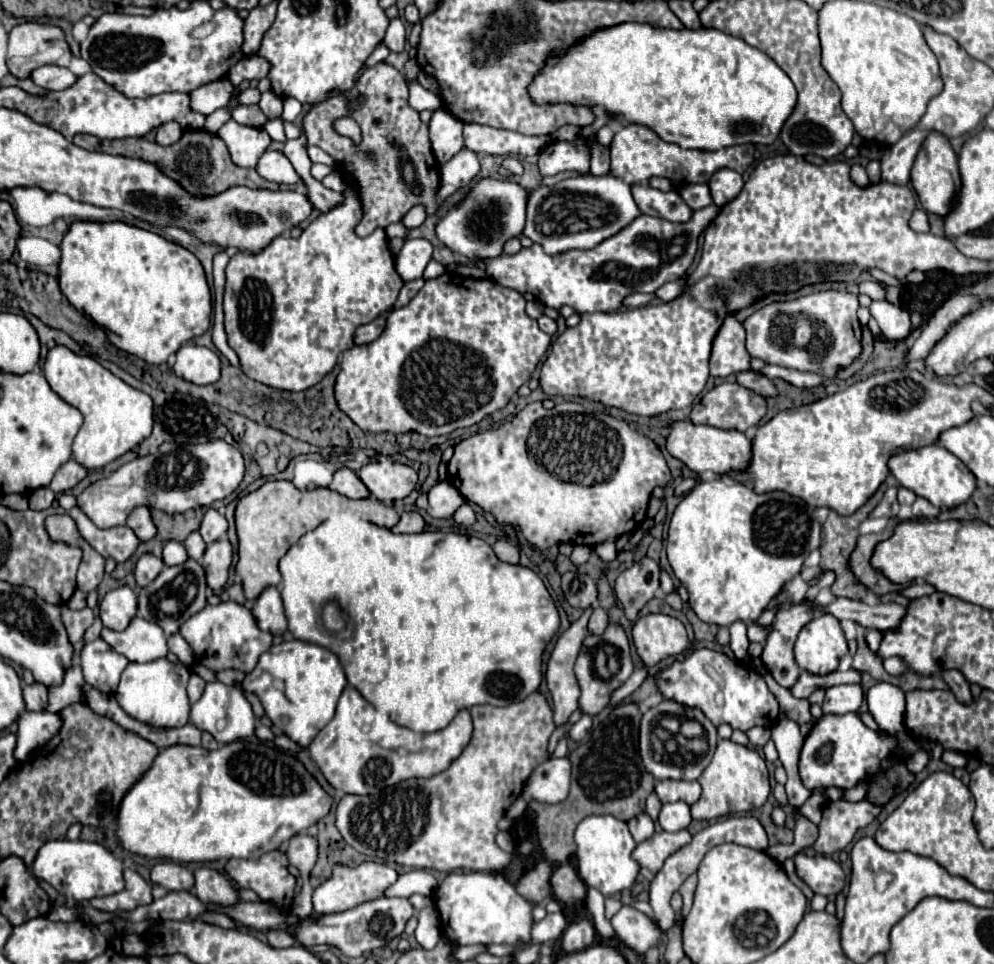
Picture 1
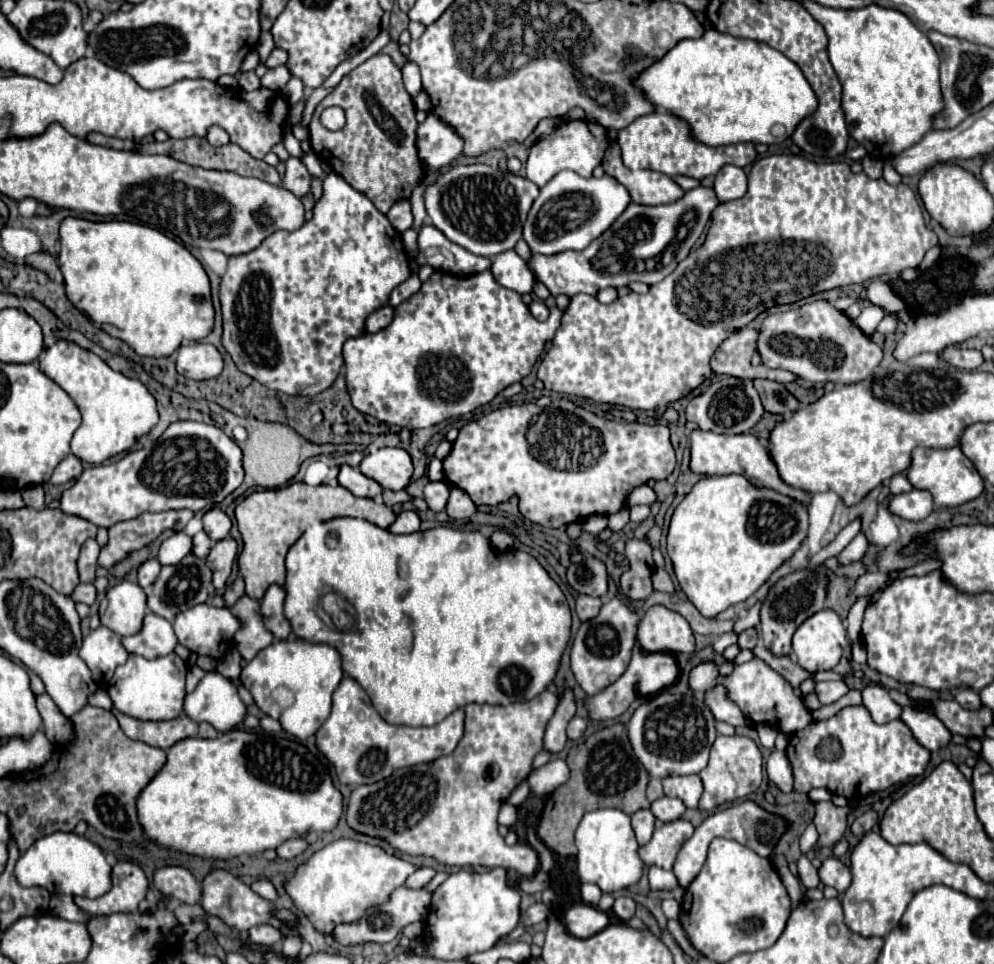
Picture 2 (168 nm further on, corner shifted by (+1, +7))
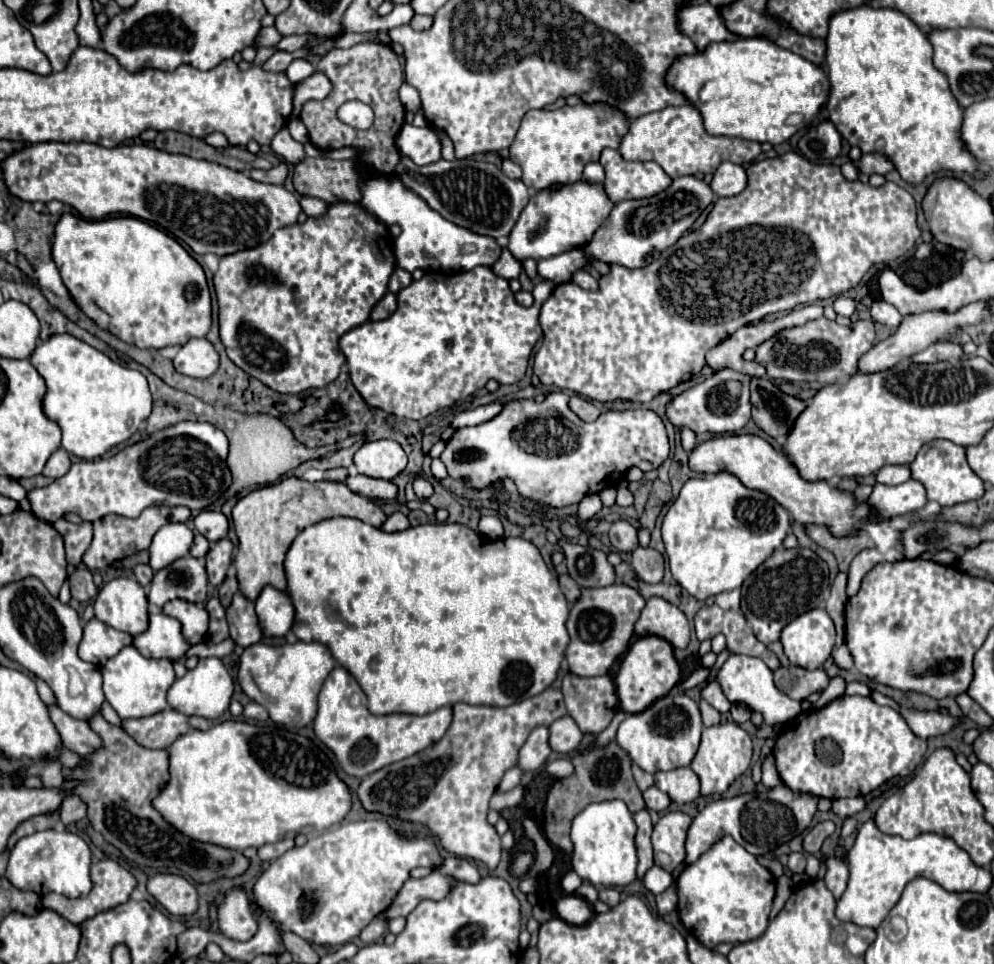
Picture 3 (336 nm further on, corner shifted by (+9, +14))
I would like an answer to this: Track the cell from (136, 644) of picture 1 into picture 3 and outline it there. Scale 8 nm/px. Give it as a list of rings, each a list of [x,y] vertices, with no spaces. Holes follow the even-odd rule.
[[[161,612],[149,614],[149,628],[135,636],[133,646],[137,646],[145,658],[165,658],[171,662],[183,660],[185,652],[191,648],[191,644],[183,638],[181,622]]]

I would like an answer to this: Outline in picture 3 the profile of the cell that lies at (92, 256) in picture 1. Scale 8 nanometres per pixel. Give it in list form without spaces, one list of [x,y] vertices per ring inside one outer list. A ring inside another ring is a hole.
[[[63,214],[55,226],[53,260],[61,272],[67,290],[77,304],[95,302],[119,326],[111,334],[137,348],[165,348],[183,346],[189,338],[203,338],[211,328],[211,296],[205,272],[199,262],[171,236],[141,222],[133,216],[85,220],[73,214]]]

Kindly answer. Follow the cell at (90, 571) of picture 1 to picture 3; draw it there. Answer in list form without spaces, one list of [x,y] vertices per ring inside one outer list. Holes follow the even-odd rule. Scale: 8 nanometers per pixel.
[[[57,520],[57,522],[53,522],[51,526],[53,526],[57,532],[61,532],[61,536],[63,536],[67,562],[73,564],[73,566],[79,566],[85,550],[89,548],[91,536],[93,536],[91,522],[71,524],[71,522],[67,522],[67,520]]]

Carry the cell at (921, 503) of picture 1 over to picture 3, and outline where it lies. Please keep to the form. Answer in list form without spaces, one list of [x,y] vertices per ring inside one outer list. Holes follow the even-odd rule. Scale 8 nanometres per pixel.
[[[911,478],[899,486],[875,484],[869,502],[873,502],[873,506],[881,510],[881,514],[889,514],[889,518],[895,518],[907,512],[921,510],[927,504],[927,496],[921,482]]]

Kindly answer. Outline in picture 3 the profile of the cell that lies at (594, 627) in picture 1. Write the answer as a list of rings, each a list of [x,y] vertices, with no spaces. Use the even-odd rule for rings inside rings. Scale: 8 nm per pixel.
[[[561,574],[559,576],[559,586],[561,586],[561,592],[565,594],[565,598],[569,600],[569,602],[575,602],[577,598],[579,598],[579,586],[577,586],[577,582],[573,582],[573,578],[569,576],[569,574]]]

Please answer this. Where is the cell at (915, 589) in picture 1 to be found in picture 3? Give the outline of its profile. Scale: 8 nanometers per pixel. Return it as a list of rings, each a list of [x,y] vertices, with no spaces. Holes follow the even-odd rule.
[[[840,572],[831,586],[831,594],[825,602],[825,610],[831,616],[836,629],[836,642],[845,642],[845,604],[848,600],[846,594],[847,573]]]

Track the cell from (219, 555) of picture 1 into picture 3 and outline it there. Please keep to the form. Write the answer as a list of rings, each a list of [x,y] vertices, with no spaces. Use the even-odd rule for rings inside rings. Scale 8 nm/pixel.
[[[223,538],[221,542],[211,544],[211,550],[207,554],[207,574],[209,574],[209,582],[213,586],[219,586],[225,580],[227,568],[231,564],[233,558],[233,544],[229,538]]]

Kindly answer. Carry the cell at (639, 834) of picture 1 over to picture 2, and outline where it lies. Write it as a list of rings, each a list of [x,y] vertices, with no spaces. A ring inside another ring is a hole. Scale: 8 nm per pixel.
[[[641,809],[637,811],[633,817],[631,817],[631,827],[637,835],[637,841],[639,845],[645,845],[649,841],[649,837],[653,835],[653,829],[655,829],[655,817],[651,813],[651,809]]]

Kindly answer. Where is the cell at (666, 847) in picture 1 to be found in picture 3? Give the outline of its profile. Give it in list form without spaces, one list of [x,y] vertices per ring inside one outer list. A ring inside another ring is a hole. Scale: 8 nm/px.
[[[667,812],[653,826],[651,842],[655,848],[655,862],[663,870],[673,872],[683,864],[685,838],[687,838],[689,826],[691,826],[691,818],[683,812]]]

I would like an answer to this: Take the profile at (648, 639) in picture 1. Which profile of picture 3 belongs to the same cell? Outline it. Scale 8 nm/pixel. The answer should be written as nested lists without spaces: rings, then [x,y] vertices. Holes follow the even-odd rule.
[[[649,598],[647,606],[641,612],[641,618],[635,624],[635,632],[639,636],[653,634],[665,638],[675,648],[687,648],[691,628],[687,616],[671,602],[663,598]]]

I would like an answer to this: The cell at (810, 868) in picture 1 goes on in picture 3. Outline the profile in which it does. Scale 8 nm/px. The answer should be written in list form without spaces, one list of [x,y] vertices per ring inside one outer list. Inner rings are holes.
[[[827,858],[827,874],[825,874],[825,884],[833,892],[835,900],[841,898],[841,894],[847,888],[849,880],[849,870],[845,862],[837,862],[837,858]]]

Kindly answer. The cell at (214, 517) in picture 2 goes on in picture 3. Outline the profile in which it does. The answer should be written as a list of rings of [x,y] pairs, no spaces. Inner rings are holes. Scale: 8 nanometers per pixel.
[[[203,510],[199,512],[199,516],[195,516],[195,530],[199,534],[203,534],[211,544],[215,544],[217,540],[227,536],[229,530],[229,522],[225,518],[223,512],[215,512],[215,510]]]

